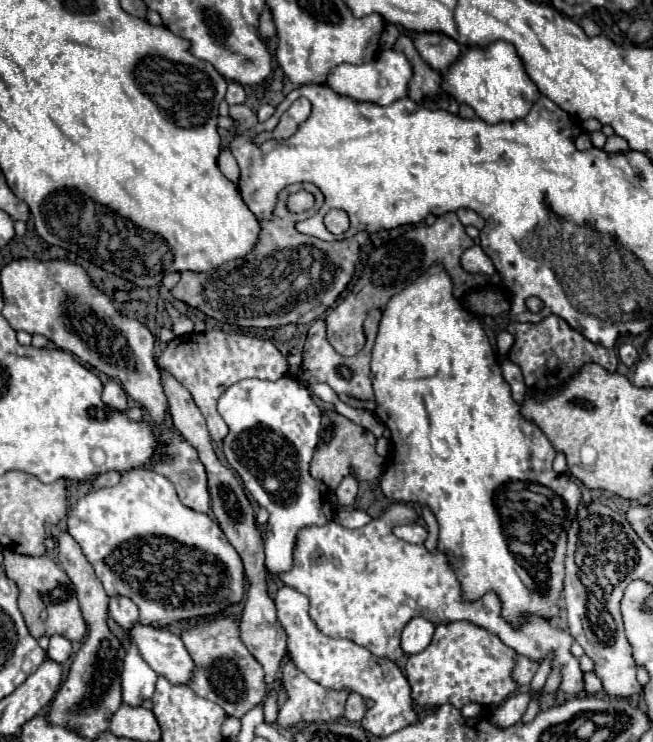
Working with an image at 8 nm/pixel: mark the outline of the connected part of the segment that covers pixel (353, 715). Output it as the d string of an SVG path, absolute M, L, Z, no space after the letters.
M350 693L348 699L346 699L346 707L344 707L344 719L360 721L362 711L366 711L366 703L362 703L362 699L358 699L358 695Z

